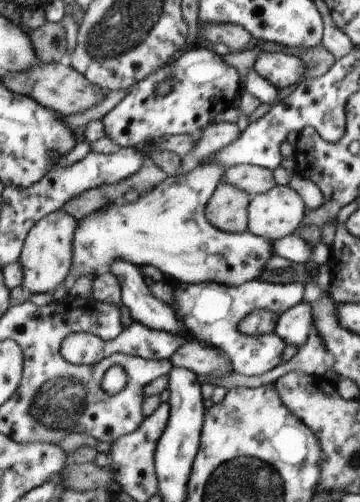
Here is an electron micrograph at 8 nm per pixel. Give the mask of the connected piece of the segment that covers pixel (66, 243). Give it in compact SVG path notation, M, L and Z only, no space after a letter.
M58 209L40 219L22 243L18 264L22 268L22 288L30 295L49 293L58 288L71 270L72 242L77 220Z

